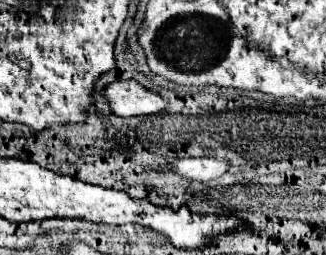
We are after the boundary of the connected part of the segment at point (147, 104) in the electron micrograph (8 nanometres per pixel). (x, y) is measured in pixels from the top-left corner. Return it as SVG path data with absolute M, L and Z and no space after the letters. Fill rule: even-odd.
M118 80L104 88L104 98L112 114L130 118L142 114L156 114L166 106L158 94L142 88L136 80Z

